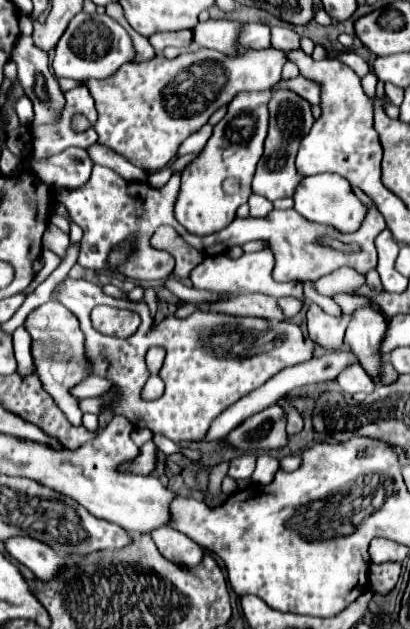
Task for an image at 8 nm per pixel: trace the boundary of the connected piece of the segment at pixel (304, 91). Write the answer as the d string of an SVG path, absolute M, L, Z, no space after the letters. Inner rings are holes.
M300 75L300 79L280 79L276 85L272 85L270 91L276 89L290 89L296 91L296 95L300 95L302 99L306 99L310 105L318 105L320 103L320 89L316 83L308 81L306 77Z

